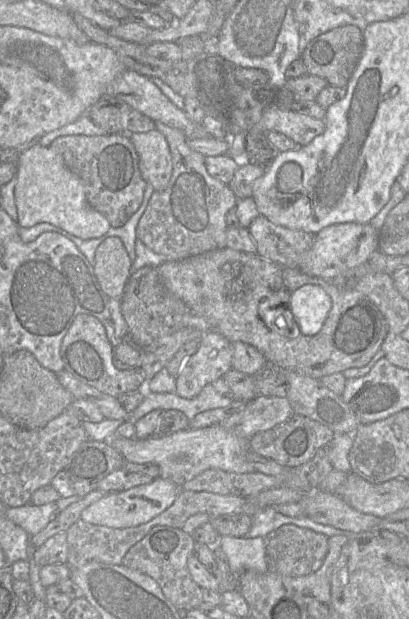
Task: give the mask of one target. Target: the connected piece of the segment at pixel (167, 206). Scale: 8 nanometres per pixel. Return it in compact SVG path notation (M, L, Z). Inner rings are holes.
M155 122L156 129L166 138L172 157L172 175L163 191L154 191L137 228L136 238L166 260L183 260L209 251L226 247L226 214L237 204L237 197L227 184L213 178L206 169L205 157L193 151L185 134L161 122Z

